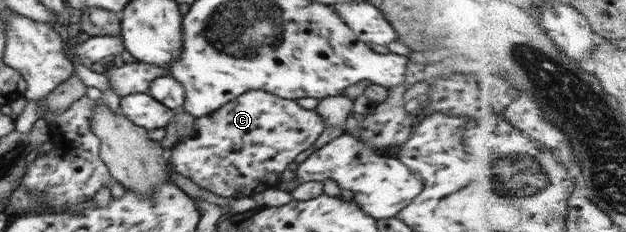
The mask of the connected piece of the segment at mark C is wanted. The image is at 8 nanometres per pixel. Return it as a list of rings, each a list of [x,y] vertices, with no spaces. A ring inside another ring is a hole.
[[[252,89],[235,97],[209,115],[197,117],[194,134],[184,136],[173,146],[167,160],[172,168],[201,187],[221,197],[254,197],[269,188],[278,187],[295,165],[295,157],[309,149],[325,129],[315,110],[302,108],[296,100],[283,99],[262,89]]]

